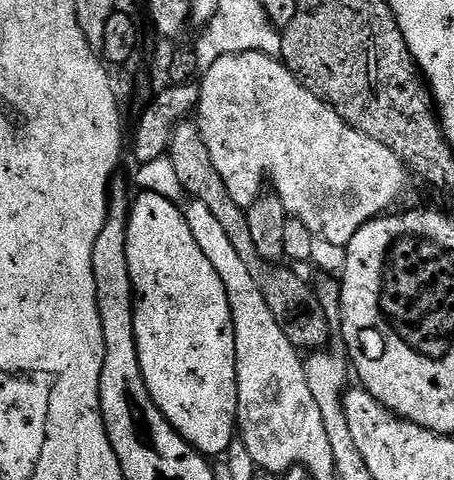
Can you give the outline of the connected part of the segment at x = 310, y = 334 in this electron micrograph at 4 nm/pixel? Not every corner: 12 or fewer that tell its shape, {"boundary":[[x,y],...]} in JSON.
{"boundary":[[196,123],[169,143],[173,176],[203,202],[247,262],[298,350],[321,350],[330,317],[313,284],[255,250]]}

